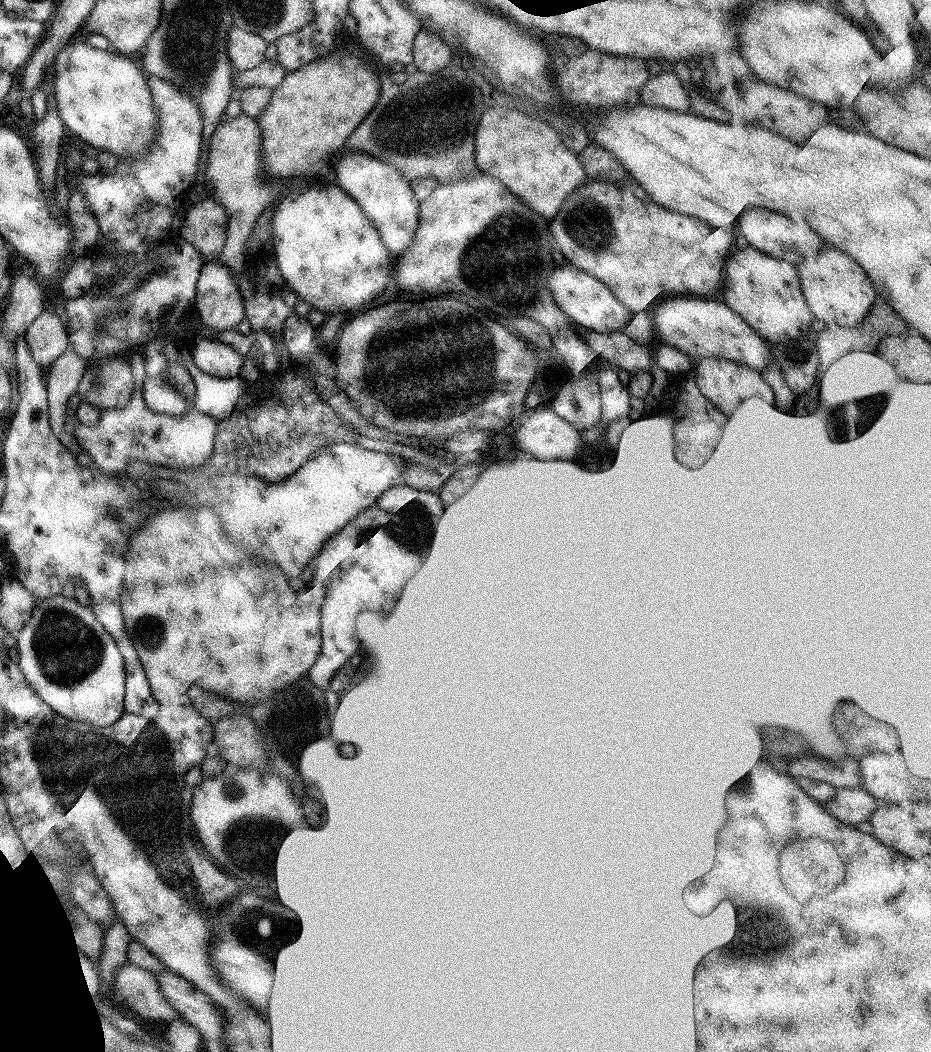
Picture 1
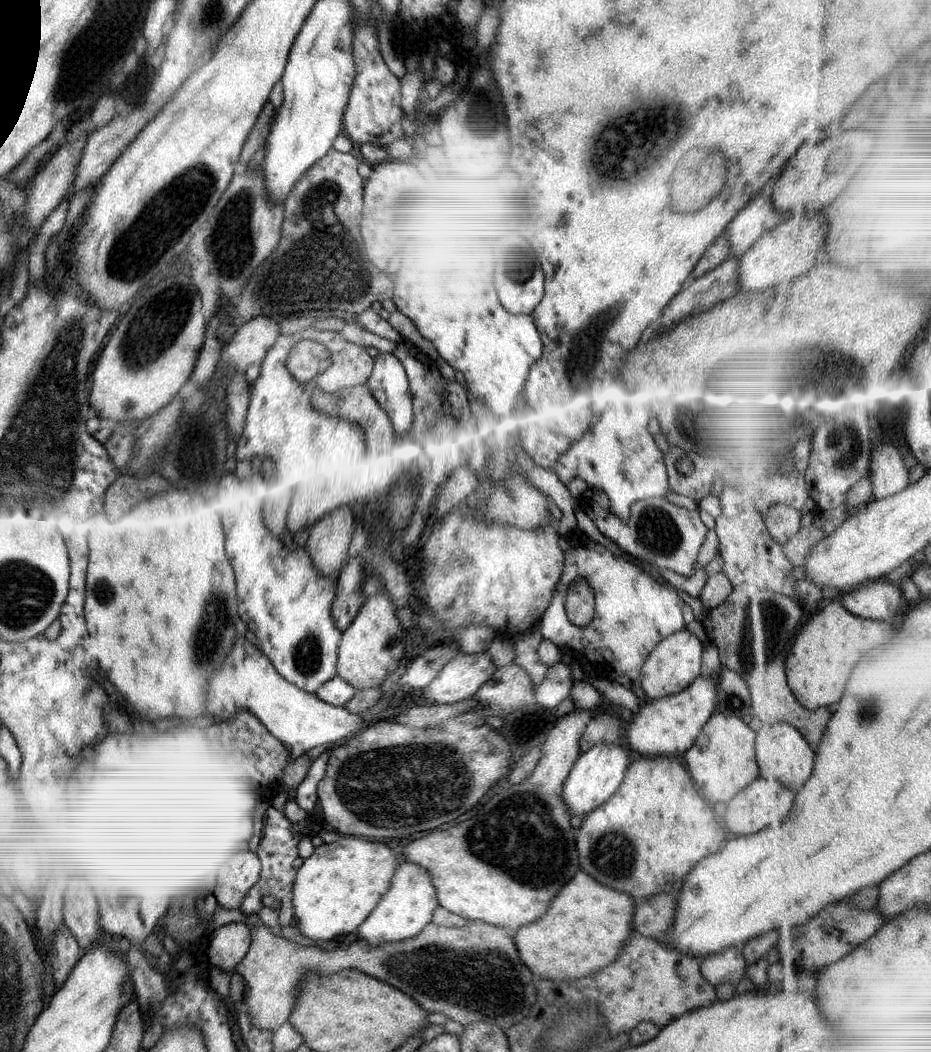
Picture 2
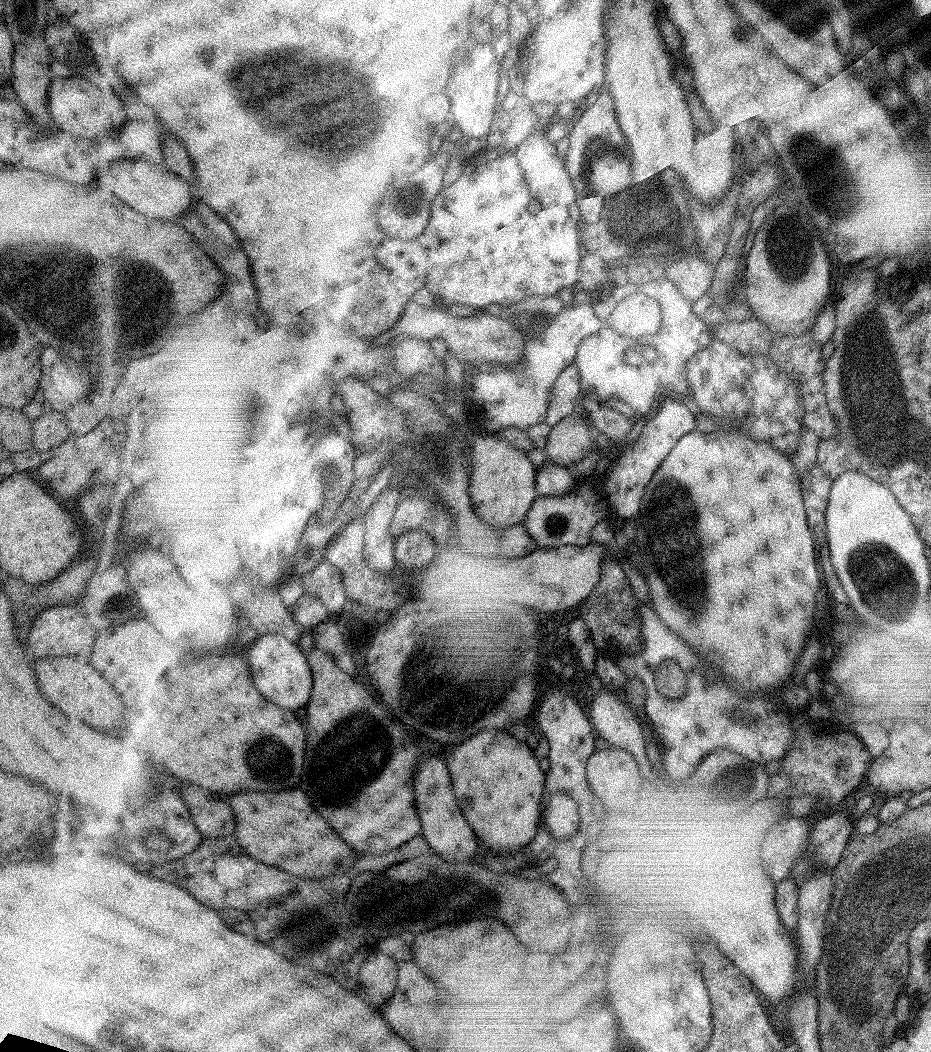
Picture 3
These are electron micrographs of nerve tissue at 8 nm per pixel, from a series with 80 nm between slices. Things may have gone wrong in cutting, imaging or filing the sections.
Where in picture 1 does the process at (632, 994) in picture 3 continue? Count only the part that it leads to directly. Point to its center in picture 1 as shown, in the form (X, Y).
(100, 95)

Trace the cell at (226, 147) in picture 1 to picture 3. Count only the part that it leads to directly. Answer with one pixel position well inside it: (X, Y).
(411, 897)

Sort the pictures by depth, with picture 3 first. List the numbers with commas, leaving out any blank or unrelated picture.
3, 2, 1

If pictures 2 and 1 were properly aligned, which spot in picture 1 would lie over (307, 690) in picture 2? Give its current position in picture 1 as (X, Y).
(370, 510)

